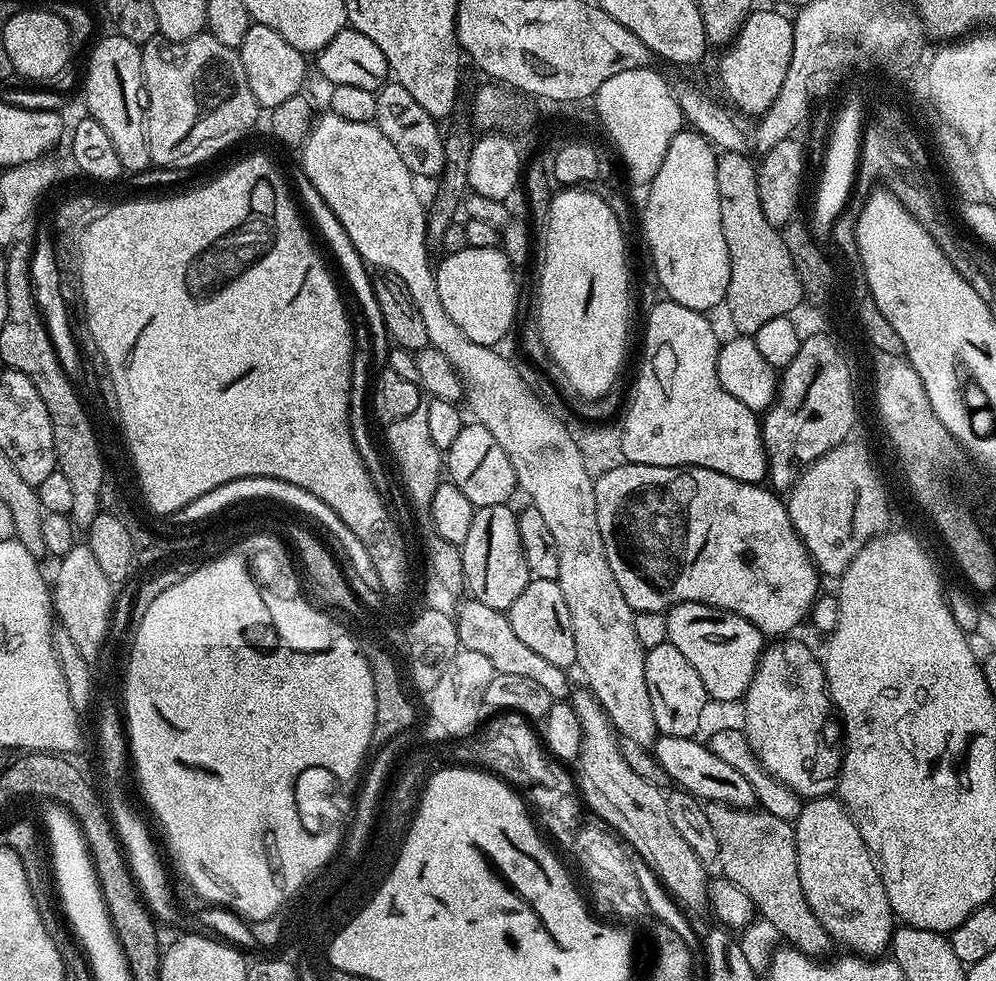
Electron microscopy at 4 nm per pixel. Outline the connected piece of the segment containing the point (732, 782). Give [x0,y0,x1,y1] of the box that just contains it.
[654,735,757,808]

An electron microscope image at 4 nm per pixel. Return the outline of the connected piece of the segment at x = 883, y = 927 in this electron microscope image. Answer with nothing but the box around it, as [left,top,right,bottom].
[794,796,894,958]

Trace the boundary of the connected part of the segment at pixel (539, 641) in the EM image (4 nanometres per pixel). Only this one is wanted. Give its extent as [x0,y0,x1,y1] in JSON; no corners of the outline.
[506,579,576,670]

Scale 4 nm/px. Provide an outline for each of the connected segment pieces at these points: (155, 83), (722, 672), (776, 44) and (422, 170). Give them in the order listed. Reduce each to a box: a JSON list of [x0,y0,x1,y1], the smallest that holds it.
[[142,34,262,170],[665,603,766,701],[720,10,794,118],[376,80,445,178]]

